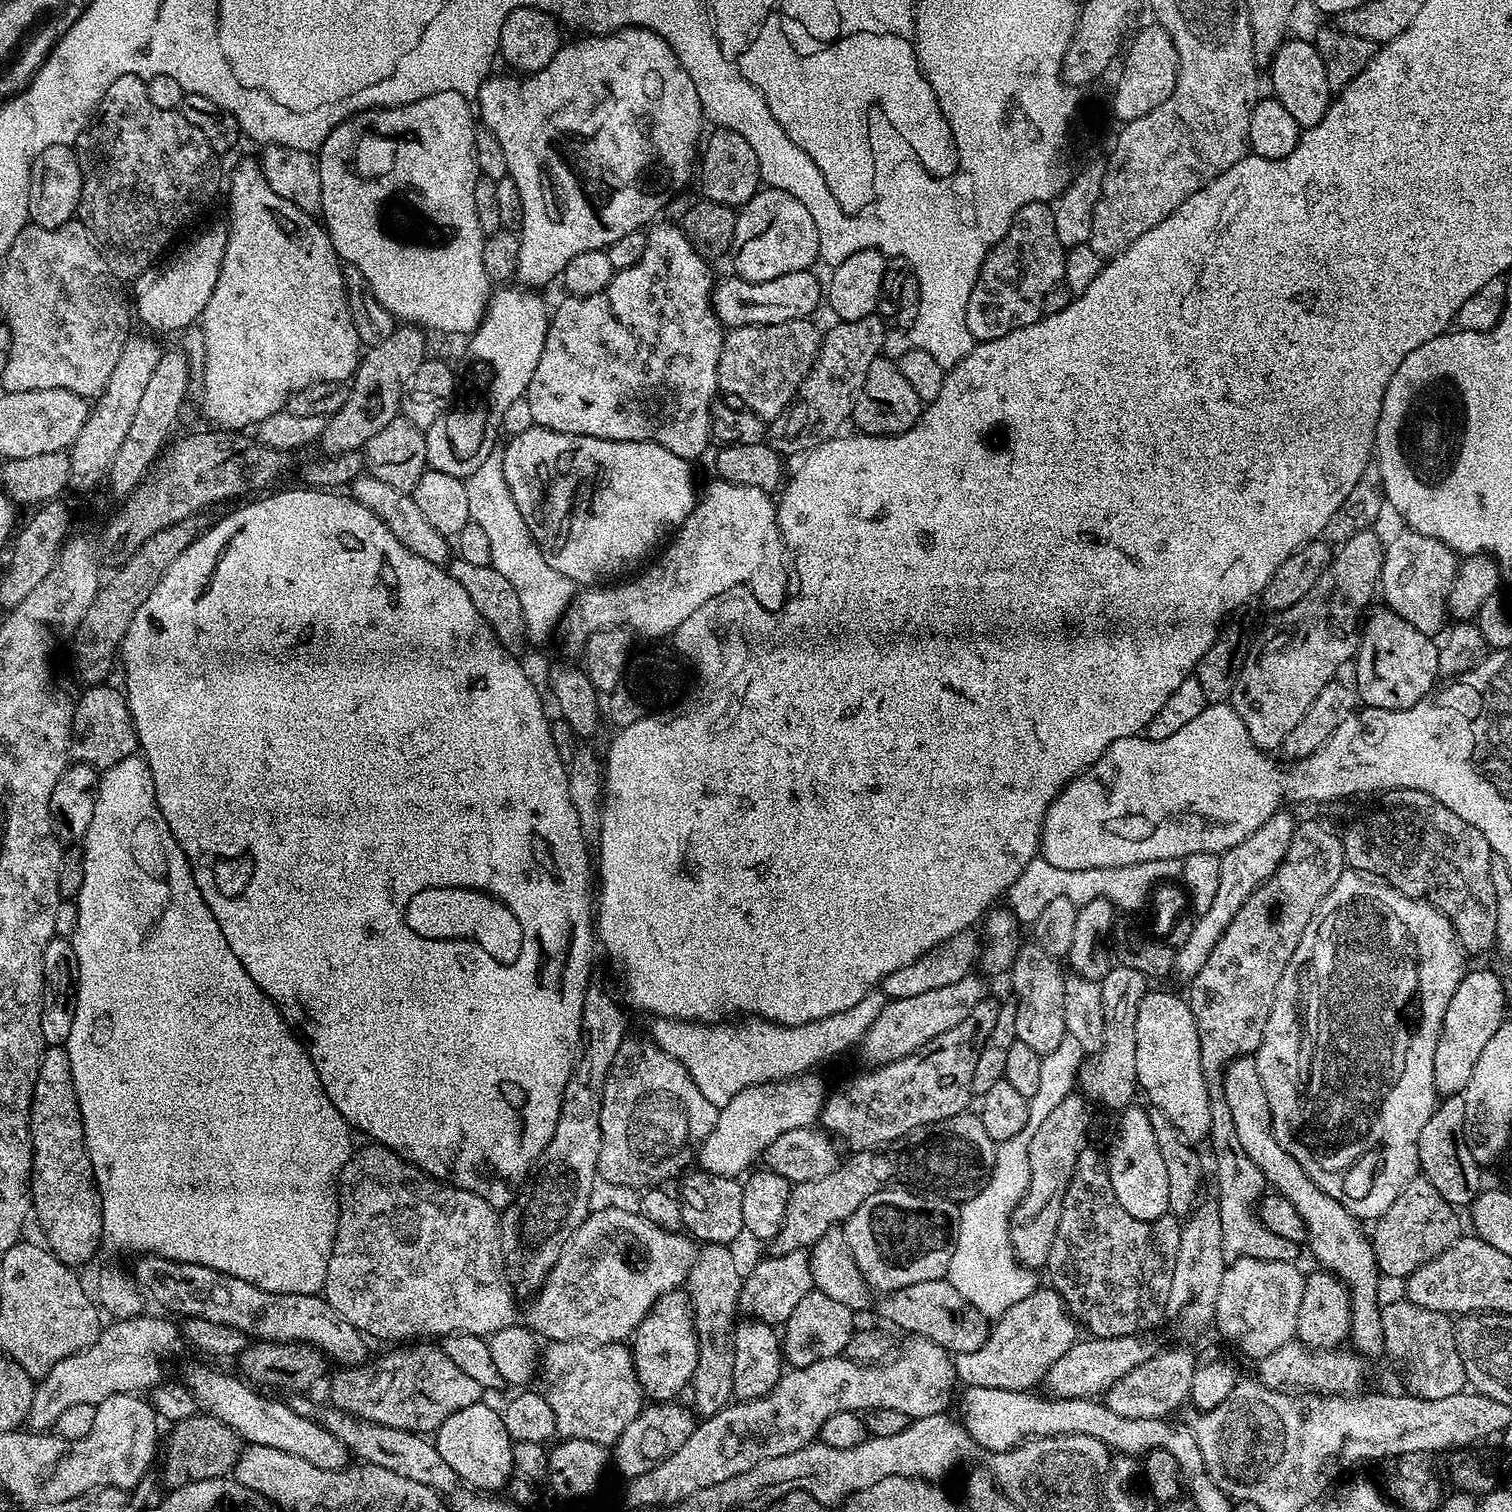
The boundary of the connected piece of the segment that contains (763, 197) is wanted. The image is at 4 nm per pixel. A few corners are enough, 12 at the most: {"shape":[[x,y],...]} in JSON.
{"shape":[[764,186],[736,212],[730,261],[753,284],[807,272],[818,226]]}

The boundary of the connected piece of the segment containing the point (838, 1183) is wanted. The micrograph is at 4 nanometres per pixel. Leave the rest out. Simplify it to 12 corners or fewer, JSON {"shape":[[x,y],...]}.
{"shape":[[888,1150],[793,1187],[773,1256],[811,1249],[893,1183]]}

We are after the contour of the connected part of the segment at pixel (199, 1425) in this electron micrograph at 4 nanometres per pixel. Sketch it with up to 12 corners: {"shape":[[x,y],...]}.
{"shape":[[197,1414],[163,1445],[168,1490],[218,1480],[242,1451],[236,1432]]}

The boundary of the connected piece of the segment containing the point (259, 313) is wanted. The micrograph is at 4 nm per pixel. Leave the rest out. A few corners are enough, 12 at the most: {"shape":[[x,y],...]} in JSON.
{"shape":[[228,180],[204,412],[259,426],[362,345],[319,219]]}

